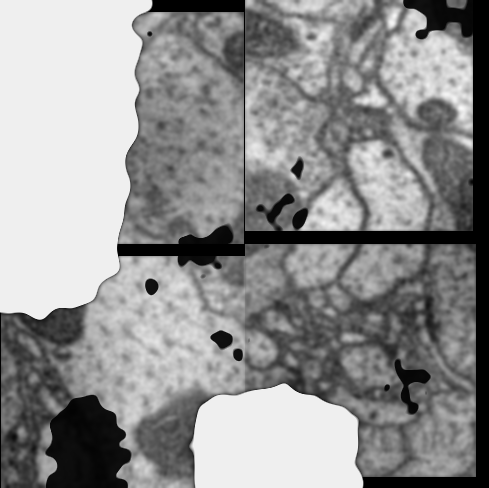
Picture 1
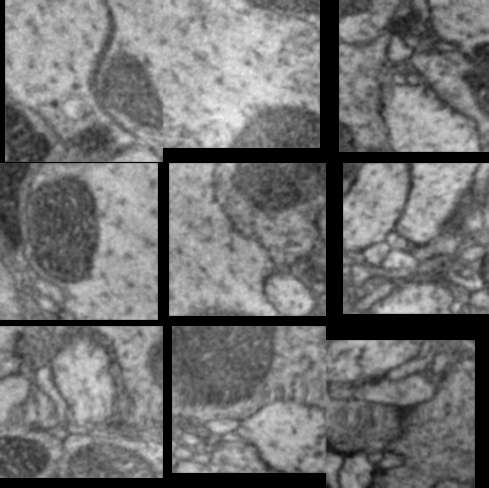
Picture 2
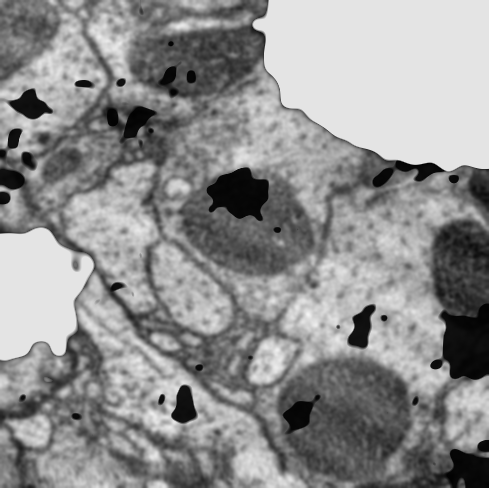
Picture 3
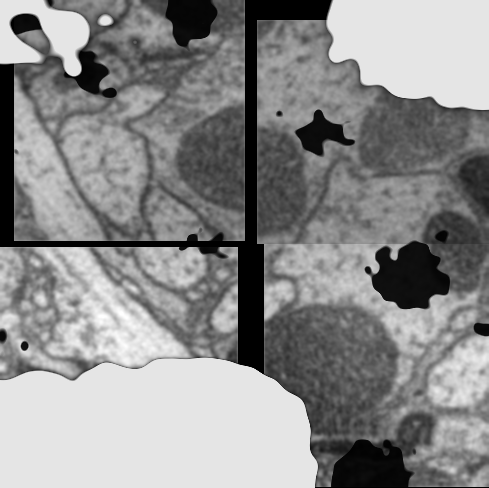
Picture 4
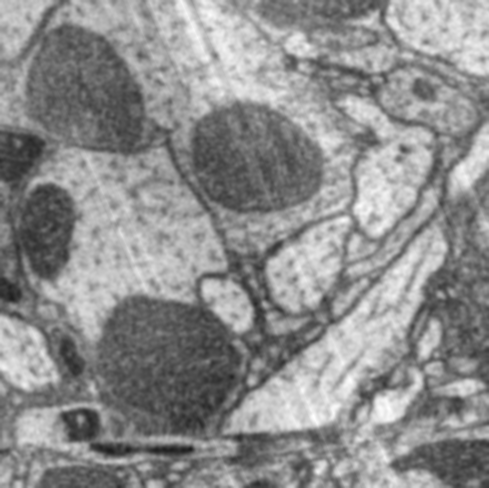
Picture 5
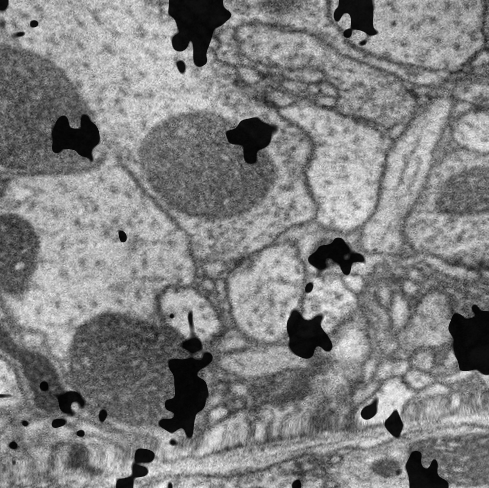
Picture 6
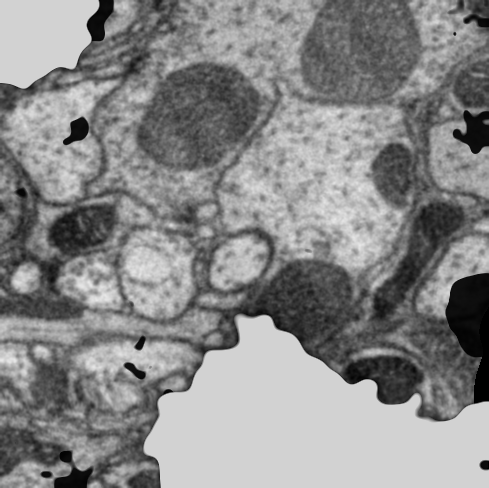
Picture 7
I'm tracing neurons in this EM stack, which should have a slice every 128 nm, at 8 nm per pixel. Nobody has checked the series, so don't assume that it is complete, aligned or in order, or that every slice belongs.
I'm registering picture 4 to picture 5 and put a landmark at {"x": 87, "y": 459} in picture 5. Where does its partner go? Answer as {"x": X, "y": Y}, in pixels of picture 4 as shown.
{"x": 409, "y": 459}

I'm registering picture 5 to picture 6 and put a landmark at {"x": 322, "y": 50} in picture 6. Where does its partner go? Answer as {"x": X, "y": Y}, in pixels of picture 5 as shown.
{"x": 372, "y": 43}

